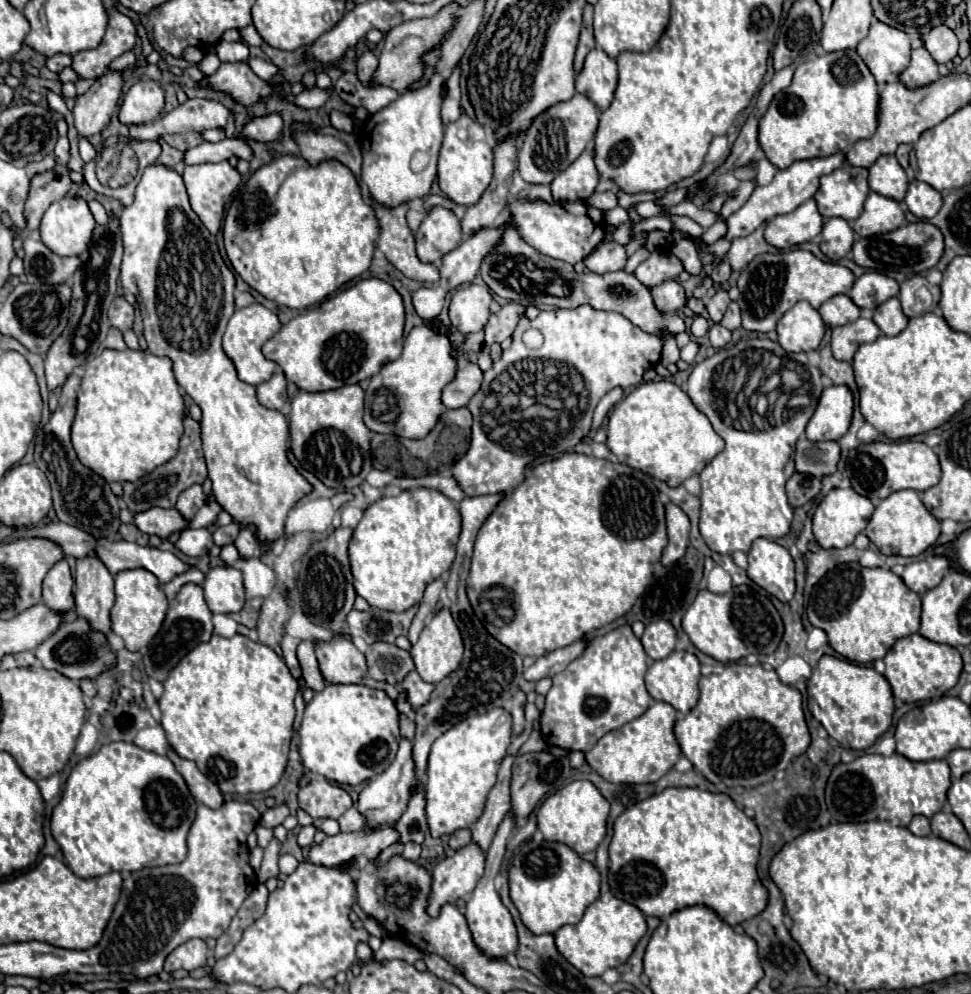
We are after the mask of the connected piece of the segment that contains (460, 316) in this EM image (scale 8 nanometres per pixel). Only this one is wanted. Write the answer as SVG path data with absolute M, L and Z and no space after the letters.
M468 284L454 292L448 308L450 322L462 334L478 332L490 318L490 290L486 286Z

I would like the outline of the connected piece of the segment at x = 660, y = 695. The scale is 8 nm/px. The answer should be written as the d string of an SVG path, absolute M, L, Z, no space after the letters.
M674 650L668 658L656 660L646 672L646 688L654 700L672 704L678 712L690 712L698 702L700 662L686 650Z

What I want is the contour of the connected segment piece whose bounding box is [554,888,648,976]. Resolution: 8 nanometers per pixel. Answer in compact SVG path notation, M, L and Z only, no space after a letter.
M600 888L599 900L586 908L582 920L574 926L562 926L554 936L558 950L572 966L576 966L584 976L602 976L608 968L616 968L630 958L646 930L646 918L636 906L615 897L611 890L601 893Z

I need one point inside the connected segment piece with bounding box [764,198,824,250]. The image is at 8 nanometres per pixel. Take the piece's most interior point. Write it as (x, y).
(802, 225)

